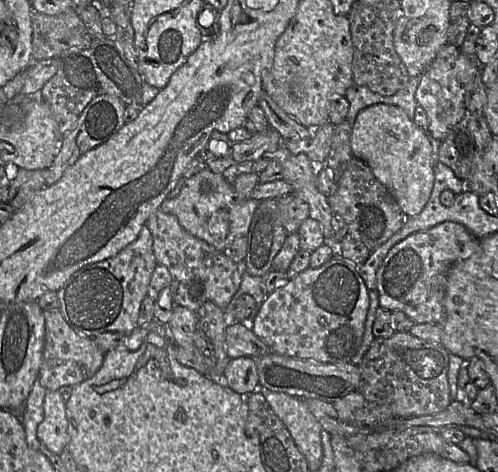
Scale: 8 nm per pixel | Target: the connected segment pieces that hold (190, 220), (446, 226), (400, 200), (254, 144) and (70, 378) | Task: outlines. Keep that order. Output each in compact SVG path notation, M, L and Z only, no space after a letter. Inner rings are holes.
M207 167L185 180L179 194L175 198L166 198L160 205L160 210L177 217L180 225L191 235L205 241L217 251L229 246L235 239L246 237L253 214L259 205L258 200L239 200L233 185L229 184L223 175L215 174ZM218 210L227 210L230 215L230 227L223 240L215 239L208 230L208 218Z
M447 221L400 241L389 250L376 273L380 307L402 311L415 323L441 325L445 320L447 272L455 262L469 258L479 240L463 225Z
M375 104L358 113L352 125L350 146L353 156L368 165L375 178L389 191L407 217L421 213L430 198L435 177L432 167L432 146L428 132L418 127L399 107Z
M272 129L266 132L257 132L250 139L233 144L232 158L236 164L254 162L265 152L276 150L281 142L282 139Z
M60 310L43 311L43 316L45 319L45 340L42 363L38 373L41 385L48 391L58 391L63 386L75 386L91 378L100 369L105 353L96 346L92 338L72 329L64 319Z

